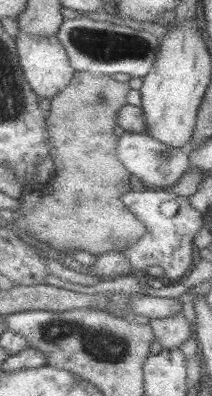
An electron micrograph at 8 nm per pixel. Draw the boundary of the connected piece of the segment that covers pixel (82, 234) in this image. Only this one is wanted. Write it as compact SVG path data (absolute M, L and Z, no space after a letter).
M78 72L74 82L69 85L69 88L52 100L52 110L50 111L49 124L50 124L50 145L53 147L52 159L55 161L55 170L50 179L50 183L47 187L42 187L47 193L47 196L43 199L42 203L39 203L38 207L27 207L24 202L21 202L22 213L25 215L20 215L16 226L22 231L28 233L28 235L35 237L43 243L43 245L49 251L61 251L80 249L94 254L96 257L104 255L108 252L122 252L126 248L136 245L138 241L142 239L148 232L149 229L145 222L142 222L140 218L128 208L123 200L125 193L132 191L132 172L126 168L124 162L120 159L117 147L119 146L118 135L114 133L116 127L120 126L120 117L122 109L125 109L128 104L128 93L133 89L133 85L130 82L122 83L122 81L116 81L112 79L110 75L106 74L94 74L90 72Z

